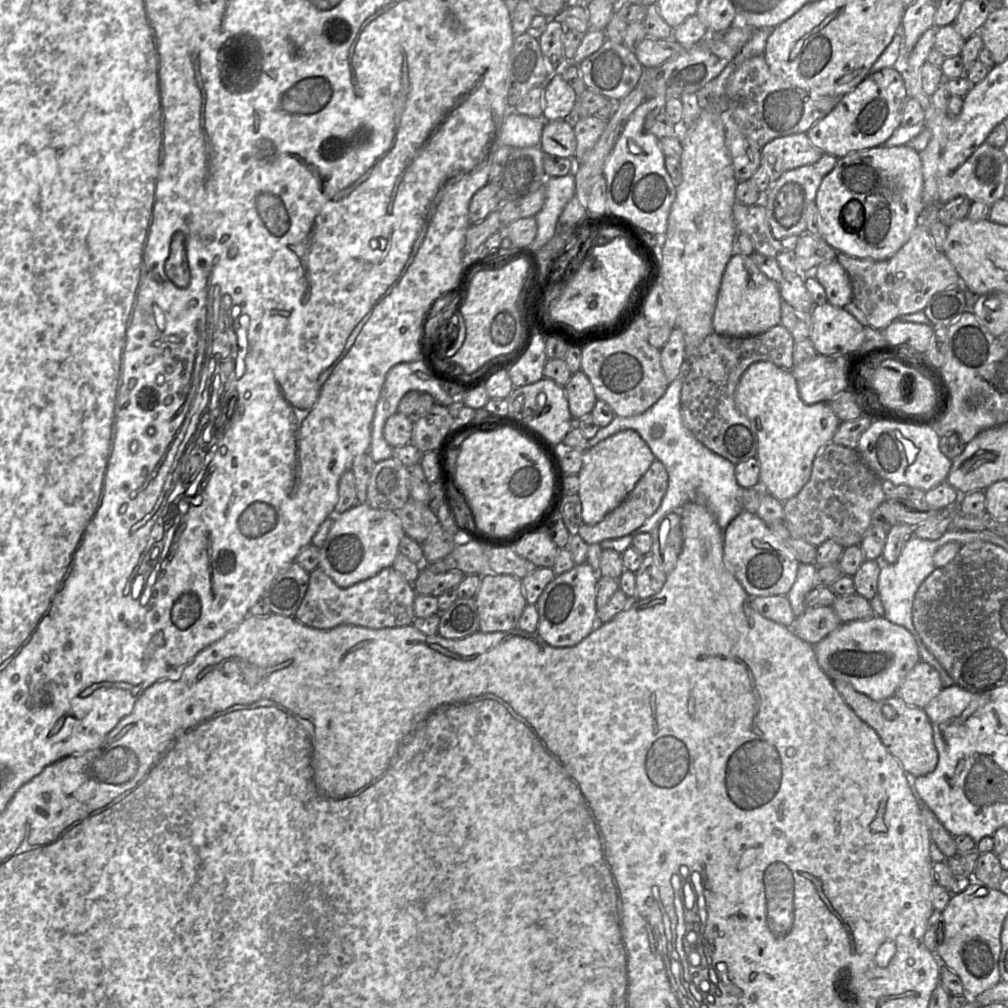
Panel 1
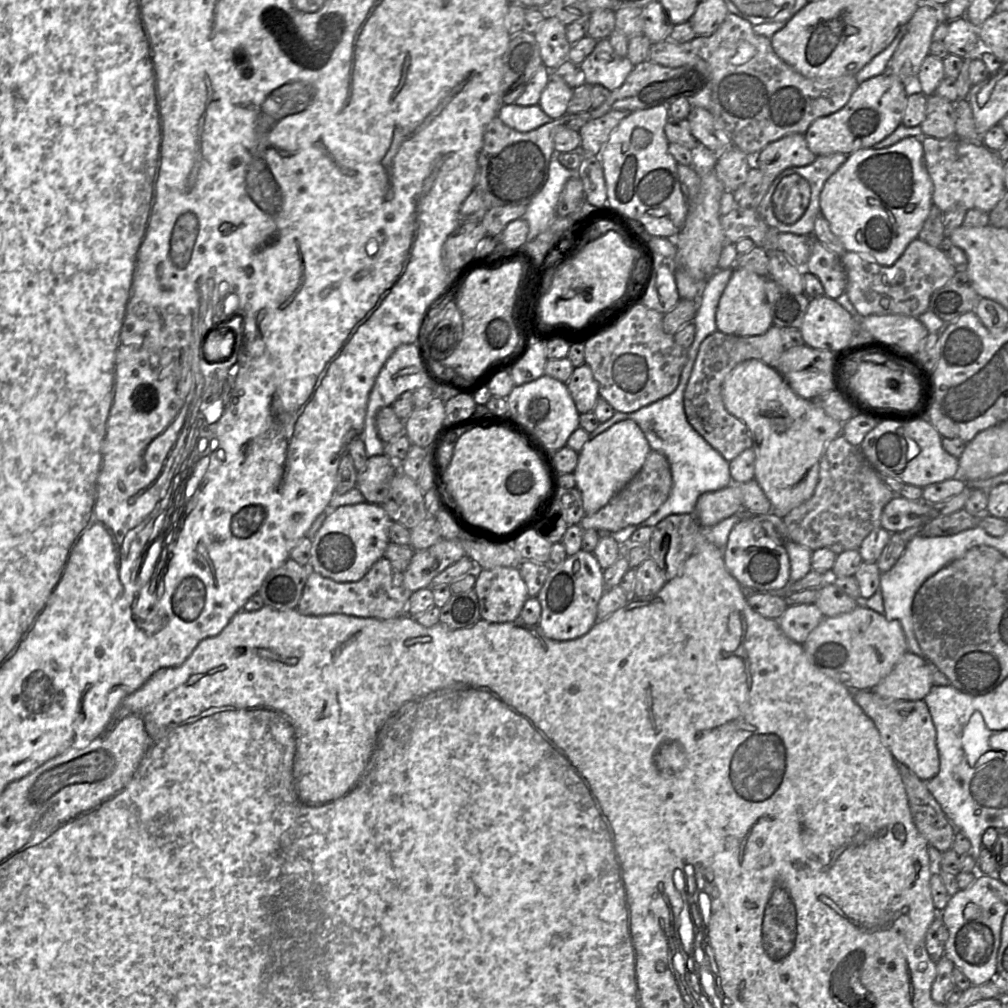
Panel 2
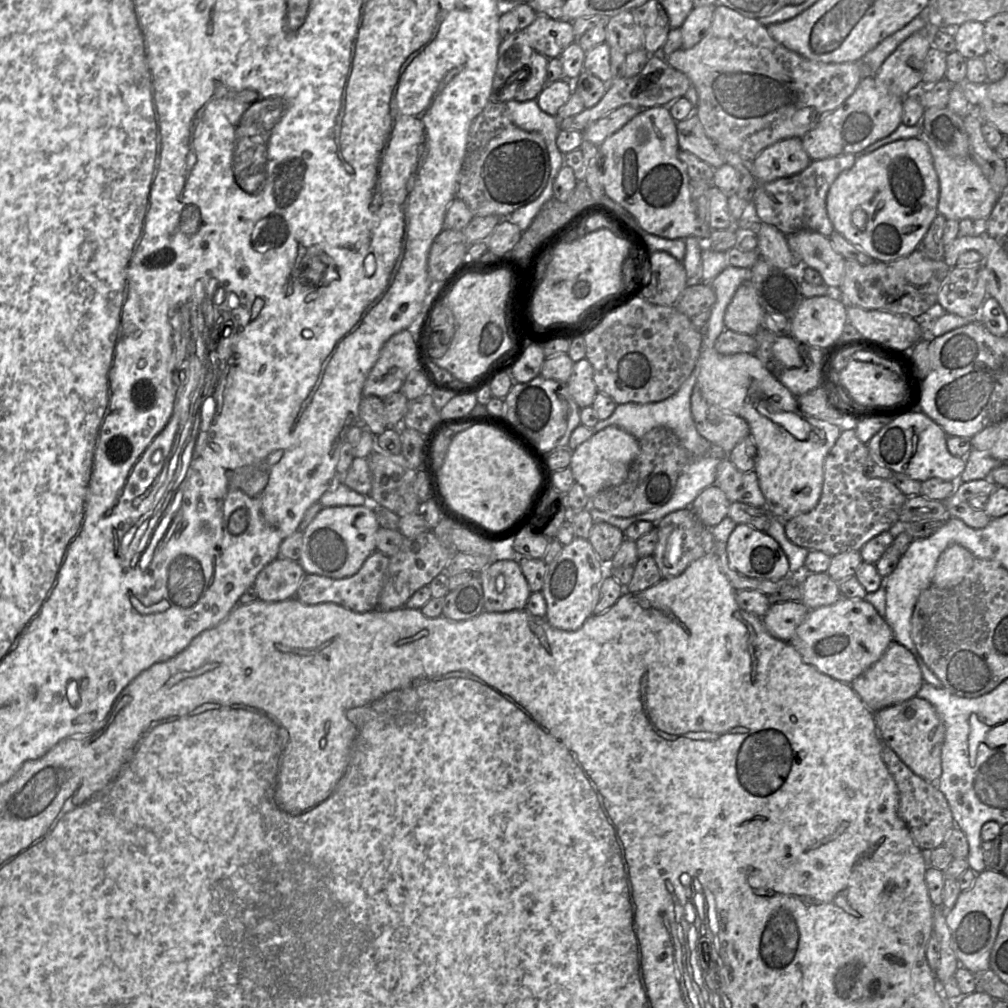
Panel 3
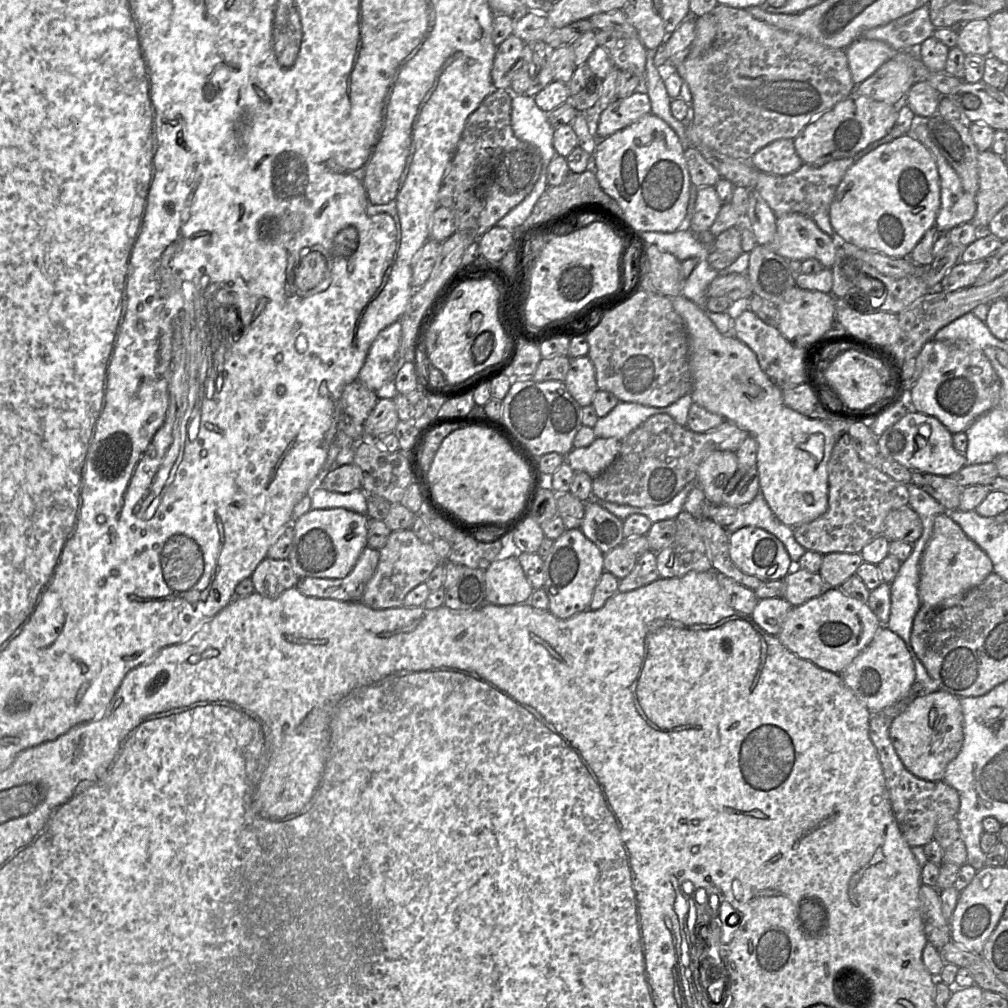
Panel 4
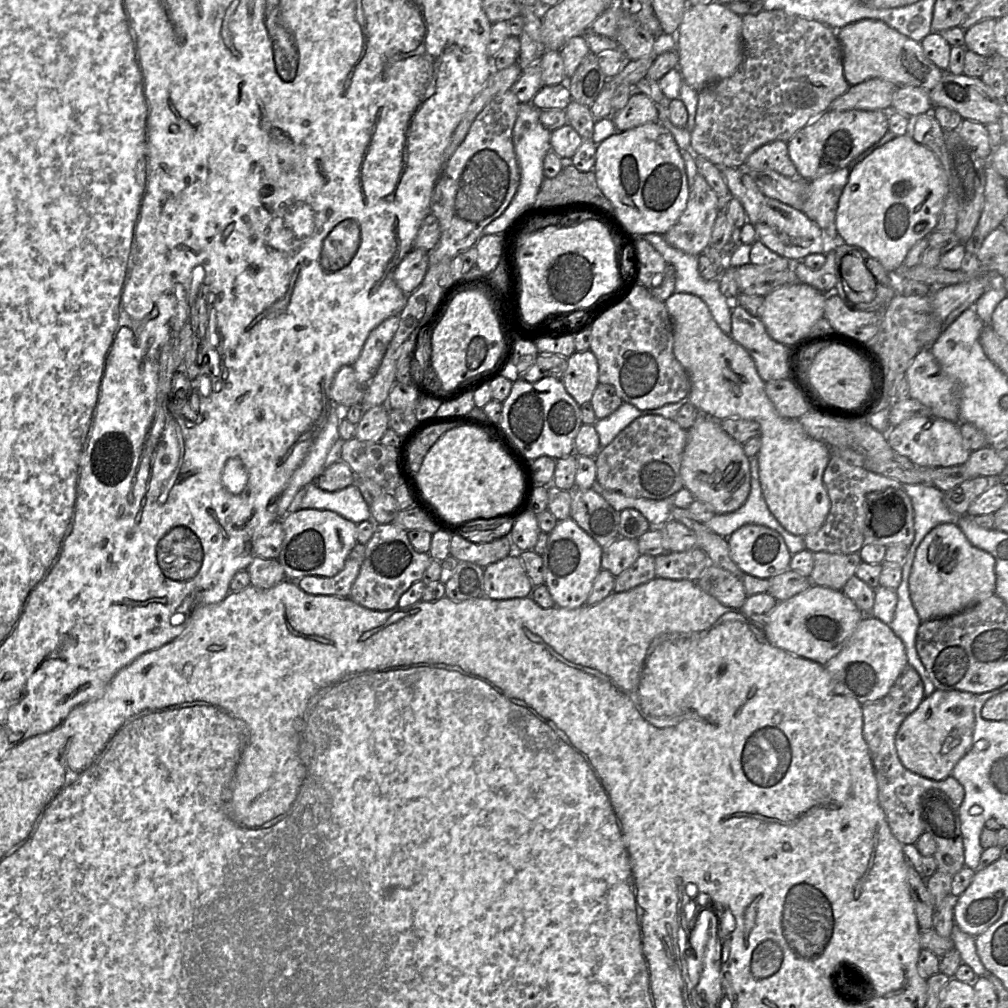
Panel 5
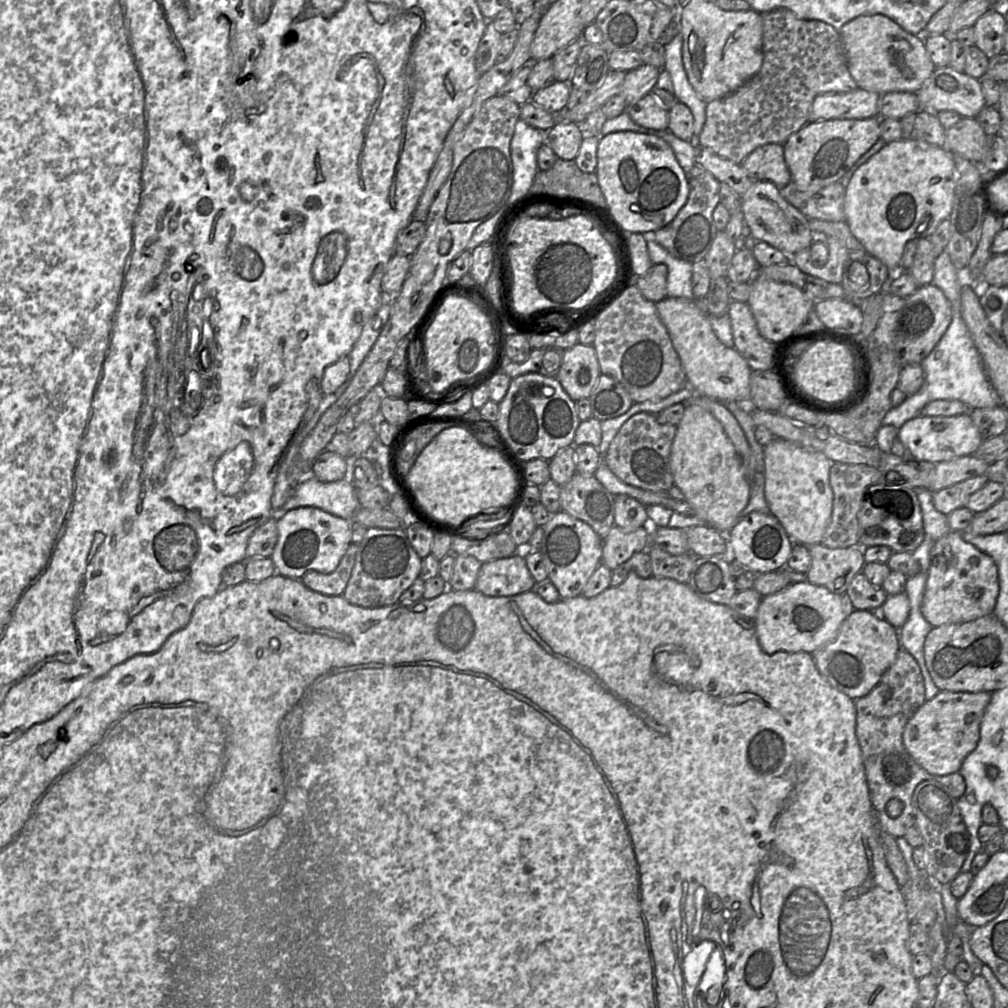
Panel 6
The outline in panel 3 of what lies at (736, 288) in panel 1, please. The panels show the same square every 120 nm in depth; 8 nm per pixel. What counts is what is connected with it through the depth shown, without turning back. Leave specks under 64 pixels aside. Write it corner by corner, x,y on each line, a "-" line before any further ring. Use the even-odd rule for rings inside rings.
751,280
744,281
736,290
724,314
725,329
754,336
763,326
764,310

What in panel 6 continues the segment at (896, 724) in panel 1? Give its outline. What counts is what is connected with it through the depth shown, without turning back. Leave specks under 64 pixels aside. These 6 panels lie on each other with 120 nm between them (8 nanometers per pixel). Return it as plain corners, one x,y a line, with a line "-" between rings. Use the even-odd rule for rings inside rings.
939,691
931,700
919,707
907,722
903,731
903,744
909,755
928,773
944,776
959,772
964,759
977,747
980,724
991,700
991,692

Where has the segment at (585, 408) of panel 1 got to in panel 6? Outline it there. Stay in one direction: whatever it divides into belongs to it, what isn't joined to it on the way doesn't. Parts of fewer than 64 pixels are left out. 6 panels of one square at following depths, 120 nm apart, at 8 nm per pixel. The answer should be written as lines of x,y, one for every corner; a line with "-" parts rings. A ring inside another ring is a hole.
578,342
564,351
556,378
570,398
576,402
590,397
600,374
593,346

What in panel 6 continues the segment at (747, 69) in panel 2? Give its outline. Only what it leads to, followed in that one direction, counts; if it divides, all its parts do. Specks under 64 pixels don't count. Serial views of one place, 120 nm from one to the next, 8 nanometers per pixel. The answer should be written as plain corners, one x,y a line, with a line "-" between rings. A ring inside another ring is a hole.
777,8
772,11
760,14
762,15
763,20
764,56
761,69
734,92
724,97
707,102
706,120
699,135
698,141
698,144
701,148
709,148
720,157
728,159
736,164
741,164
744,158
759,146
769,143
783,144
791,134
797,132
800,128
809,123
810,109
816,96
829,92
850,92
856,88
859,88
849,72
846,54
838,30
834,29
831,25
819,20
798,19
792,11
786,8

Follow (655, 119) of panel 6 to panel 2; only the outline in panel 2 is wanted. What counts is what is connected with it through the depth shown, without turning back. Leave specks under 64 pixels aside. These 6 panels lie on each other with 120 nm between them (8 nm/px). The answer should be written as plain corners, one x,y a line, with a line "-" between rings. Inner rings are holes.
612,110
605,115
588,121
579,129
581,136
580,151
584,156
600,155
611,132
628,113
623,110

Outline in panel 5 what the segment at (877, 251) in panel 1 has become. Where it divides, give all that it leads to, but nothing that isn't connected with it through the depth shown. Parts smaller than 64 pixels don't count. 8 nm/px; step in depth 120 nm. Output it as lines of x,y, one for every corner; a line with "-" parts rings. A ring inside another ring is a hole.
907,134
895,136
892,140
876,148
873,152
871,152
850,170
847,182
839,197
836,210
835,226
837,234
844,243
863,249
869,254
870,257
879,261
888,273
893,273
898,267
903,264
904,259
911,247
918,240
927,237
932,231
934,231
939,213
943,206
947,189
947,175
936,155
929,148
917,143

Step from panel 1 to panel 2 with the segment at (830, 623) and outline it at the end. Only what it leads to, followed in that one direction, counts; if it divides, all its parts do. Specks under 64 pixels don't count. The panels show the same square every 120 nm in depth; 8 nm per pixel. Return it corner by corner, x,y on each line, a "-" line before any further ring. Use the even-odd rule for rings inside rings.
813,603
789,605
780,618
774,620
788,638
802,645
823,618
820,609

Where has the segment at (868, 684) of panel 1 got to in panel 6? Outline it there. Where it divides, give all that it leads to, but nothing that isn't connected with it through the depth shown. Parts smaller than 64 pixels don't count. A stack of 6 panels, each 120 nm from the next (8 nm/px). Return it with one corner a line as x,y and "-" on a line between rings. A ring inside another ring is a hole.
805,581
791,583
777,593
763,596
753,623
759,645
765,653
812,654
837,637
841,624
854,610
847,594
839,595

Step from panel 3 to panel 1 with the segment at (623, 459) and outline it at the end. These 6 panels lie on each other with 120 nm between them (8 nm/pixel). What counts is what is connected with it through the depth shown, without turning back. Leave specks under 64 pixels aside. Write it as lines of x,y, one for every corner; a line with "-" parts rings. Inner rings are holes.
631,429
612,435
583,453
583,465
578,473
582,523
595,525
622,503
649,469
655,456
641,436

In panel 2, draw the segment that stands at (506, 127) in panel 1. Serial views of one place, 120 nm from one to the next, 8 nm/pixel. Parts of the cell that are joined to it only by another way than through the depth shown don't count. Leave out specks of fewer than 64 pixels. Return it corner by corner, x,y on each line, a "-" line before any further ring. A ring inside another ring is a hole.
516,103
501,105
497,116
505,125
519,132
532,131
553,120
539,105
519,106

